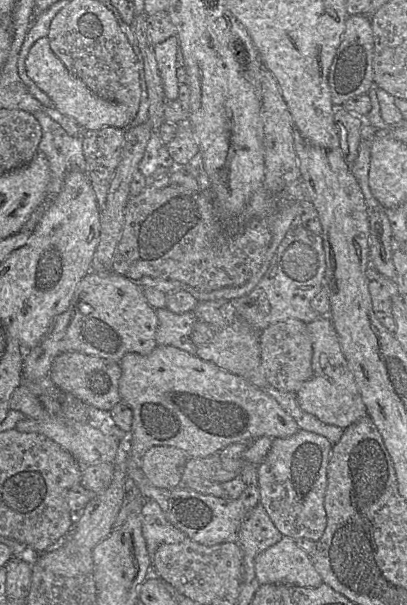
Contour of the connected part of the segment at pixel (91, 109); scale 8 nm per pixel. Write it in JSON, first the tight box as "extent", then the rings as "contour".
{"extent":[26,37,132,131],"contour":[[[47,37],[38,39],[31,47],[26,61],[26,72],[37,87],[46,93],[61,114],[76,120],[84,131],[99,130],[105,127],[127,129],[132,122],[128,108],[95,95],[87,85],[72,74],[63,62],[53,53]]]}

